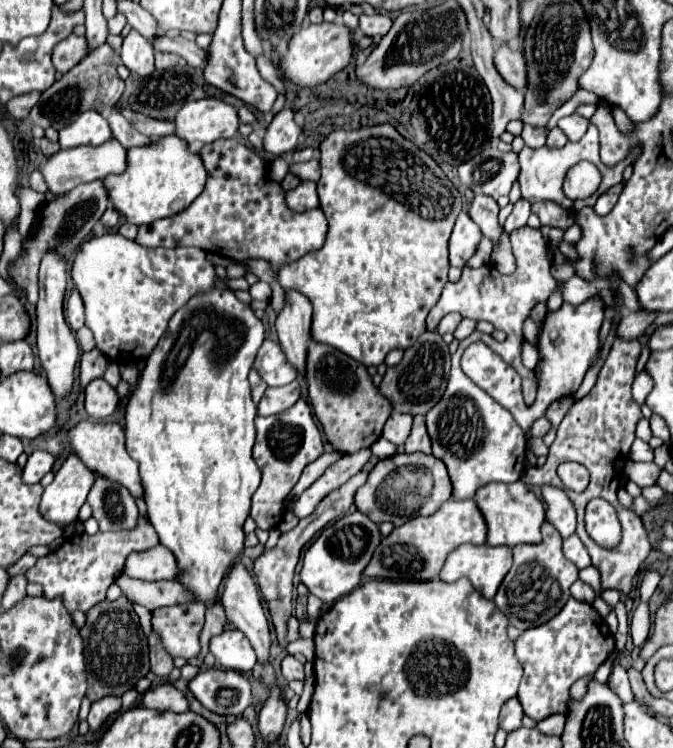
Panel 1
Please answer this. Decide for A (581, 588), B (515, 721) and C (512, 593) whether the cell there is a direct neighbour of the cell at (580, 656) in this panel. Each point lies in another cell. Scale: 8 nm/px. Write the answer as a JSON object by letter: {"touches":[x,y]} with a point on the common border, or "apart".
{"A":{"touches":[581,601]},"B":{"touches":[520,704]},"C":{"touches":[550,618]}}

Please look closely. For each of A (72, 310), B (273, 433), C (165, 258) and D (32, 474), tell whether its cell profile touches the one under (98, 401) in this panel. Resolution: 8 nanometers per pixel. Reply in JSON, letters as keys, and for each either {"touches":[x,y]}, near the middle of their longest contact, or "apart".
{"A":"apart","B":"apart","C":"apart","D":"apart"}

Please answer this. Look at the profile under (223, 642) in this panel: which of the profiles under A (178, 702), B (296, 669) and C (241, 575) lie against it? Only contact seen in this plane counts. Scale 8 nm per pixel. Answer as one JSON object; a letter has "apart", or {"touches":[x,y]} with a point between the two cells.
{"A":"apart","B":"apart","C":{"touches":[249,642]}}

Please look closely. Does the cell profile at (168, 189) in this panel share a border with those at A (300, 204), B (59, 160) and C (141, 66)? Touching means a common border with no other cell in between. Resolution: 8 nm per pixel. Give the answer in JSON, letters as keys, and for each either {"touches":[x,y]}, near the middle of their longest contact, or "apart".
{"A":"apart","B":{"touches":[121,171]},"C":"apart"}

